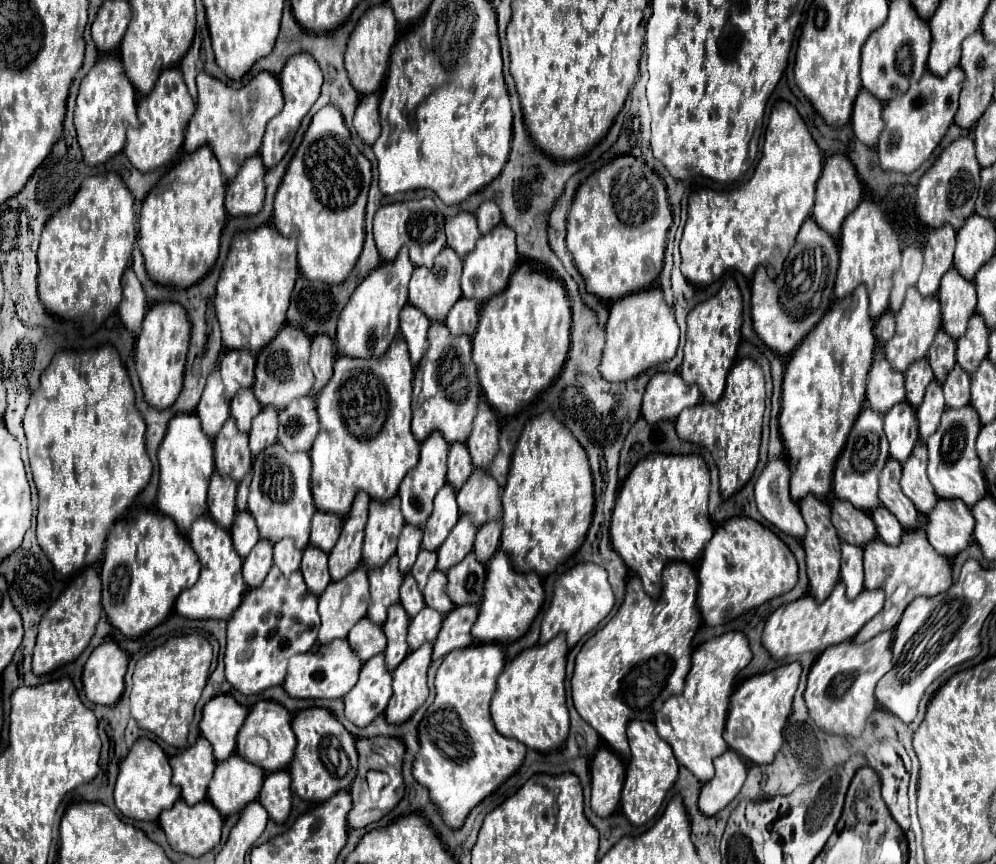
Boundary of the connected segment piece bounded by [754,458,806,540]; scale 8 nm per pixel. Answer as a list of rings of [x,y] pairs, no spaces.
[[[772,458],[764,466],[754,486],[754,498],[760,514],[782,532],[802,540],[806,524],[798,504],[790,498],[790,468],[784,458]]]

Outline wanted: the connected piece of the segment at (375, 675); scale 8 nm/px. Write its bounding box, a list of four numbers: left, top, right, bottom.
[344,654,392,726]

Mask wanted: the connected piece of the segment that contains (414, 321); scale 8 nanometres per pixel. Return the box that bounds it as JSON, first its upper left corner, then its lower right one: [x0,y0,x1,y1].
[400,304,430,366]

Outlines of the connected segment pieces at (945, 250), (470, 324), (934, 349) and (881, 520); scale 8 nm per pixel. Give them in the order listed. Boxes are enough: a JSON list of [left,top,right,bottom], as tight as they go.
[[916,224,956,296],[444,298,478,336],[928,330,956,382],[872,506,904,544]]

